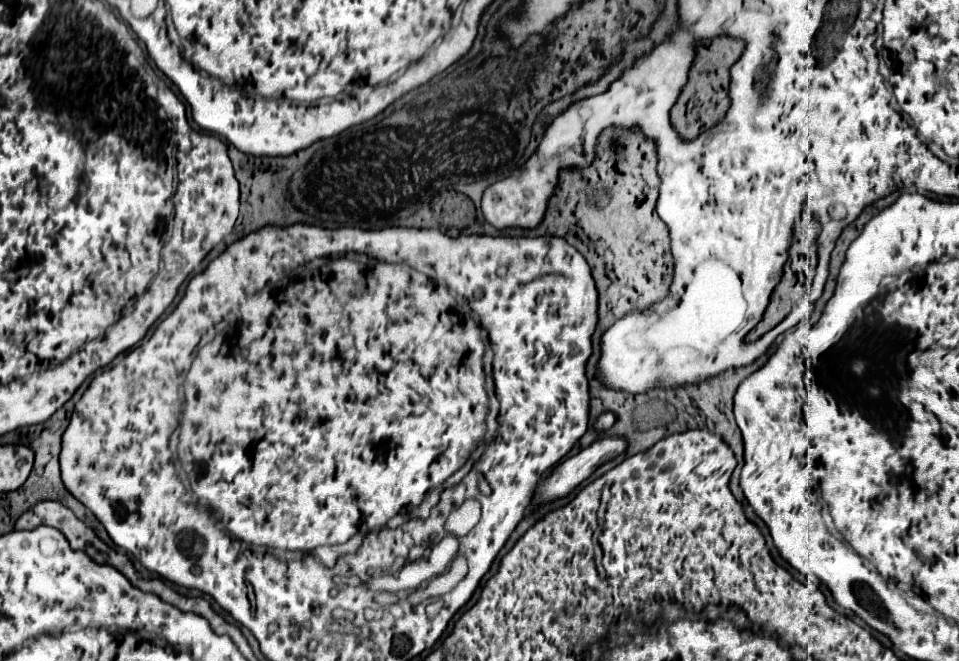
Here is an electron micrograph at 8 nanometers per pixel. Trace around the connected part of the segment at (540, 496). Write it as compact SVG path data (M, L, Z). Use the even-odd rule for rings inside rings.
M604 436L604 438L596 440L588 448L584 448L580 454L568 458L560 466L556 466L556 470L540 484L540 490L536 492L532 506L570 494L598 466L602 466L606 460L620 456L624 450L626 450L624 438L606 438Z

